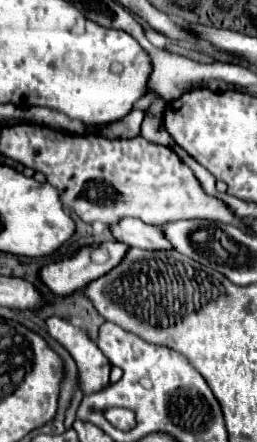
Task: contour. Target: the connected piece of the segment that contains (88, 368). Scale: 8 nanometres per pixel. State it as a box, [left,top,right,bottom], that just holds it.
[46,317,110,393]

